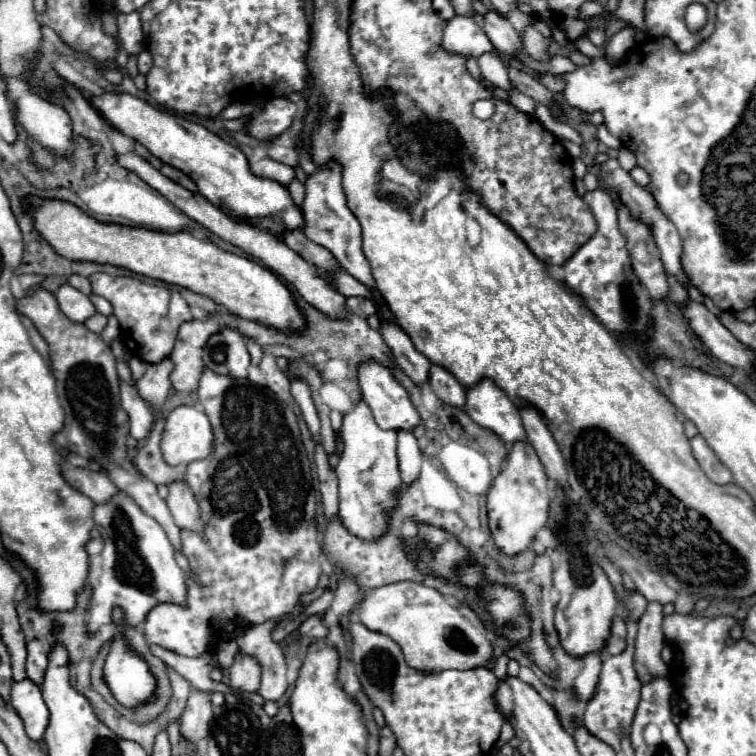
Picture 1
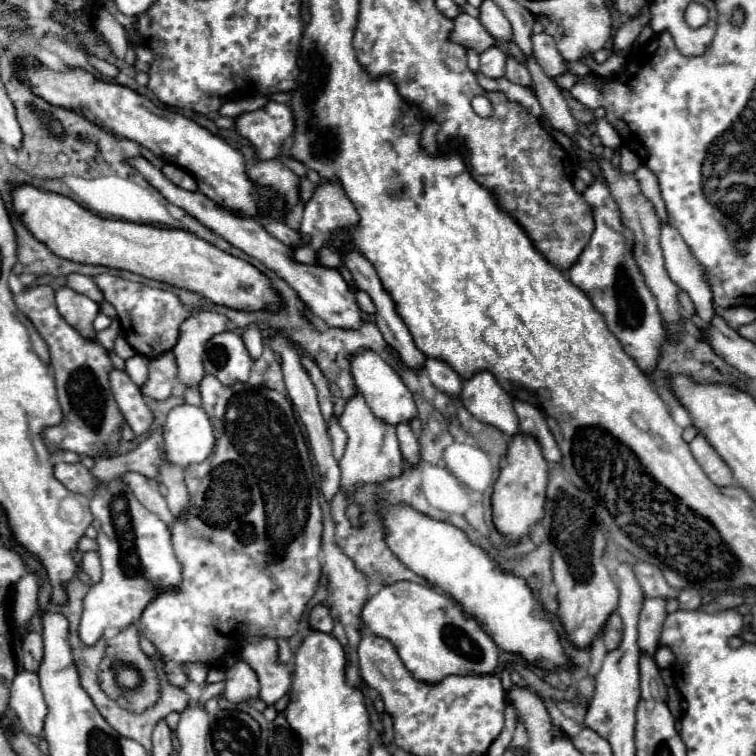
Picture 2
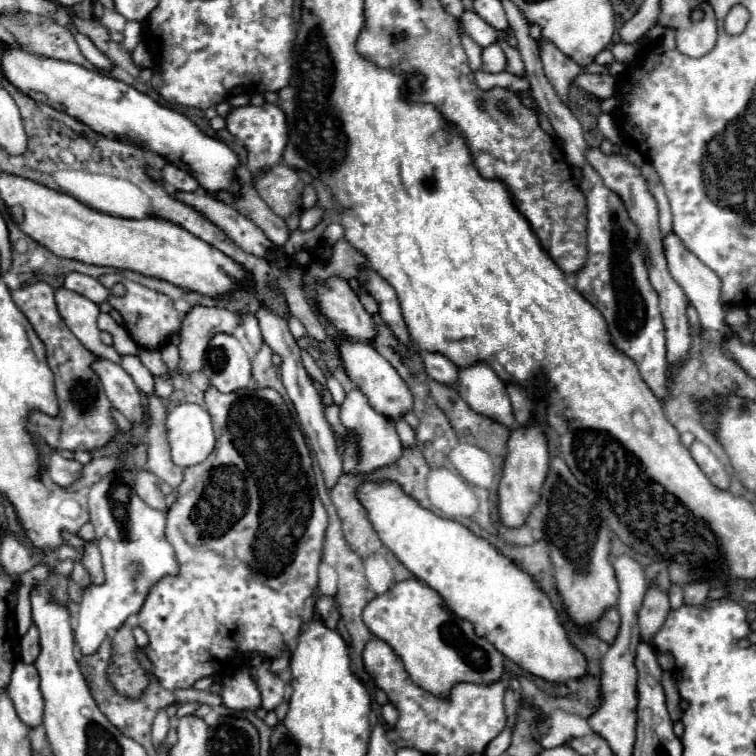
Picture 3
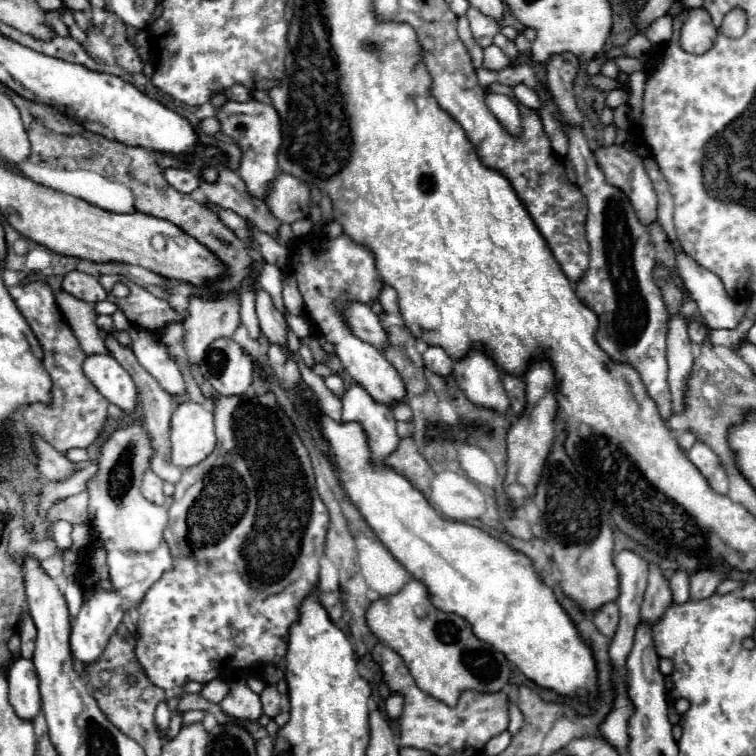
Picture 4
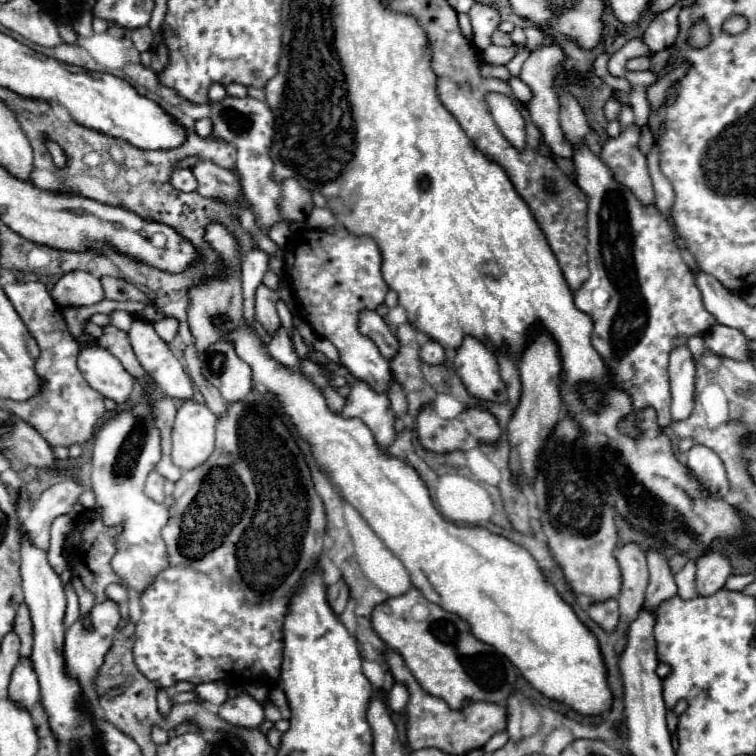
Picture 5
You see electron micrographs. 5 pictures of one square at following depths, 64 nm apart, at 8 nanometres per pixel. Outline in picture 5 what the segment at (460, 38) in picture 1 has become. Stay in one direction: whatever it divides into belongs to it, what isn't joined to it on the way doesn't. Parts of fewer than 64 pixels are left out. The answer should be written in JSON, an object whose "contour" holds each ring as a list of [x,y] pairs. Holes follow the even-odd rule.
{"contour":[[[474,4],[472,10],[468,12],[472,20],[472,30],[474,30],[474,46],[478,50],[484,50],[490,46],[490,36],[500,24],[500,10],[496,4]]]}

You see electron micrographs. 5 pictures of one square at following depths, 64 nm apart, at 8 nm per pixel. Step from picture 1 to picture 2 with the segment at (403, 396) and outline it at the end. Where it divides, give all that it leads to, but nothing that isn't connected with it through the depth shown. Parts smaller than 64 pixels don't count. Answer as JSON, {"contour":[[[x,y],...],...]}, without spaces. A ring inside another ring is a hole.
{"contour":[[[360,352],[360,356],[352,356],[352,378],[356,382],[356,390],[364,396],[366,404],[386,424],[410,422],[410,418],[416,416],[416,404],[412,392],[404,386],[404,382],[392,370],[392,366],[384,362],[380,356],[376,356],[376,352]]]}

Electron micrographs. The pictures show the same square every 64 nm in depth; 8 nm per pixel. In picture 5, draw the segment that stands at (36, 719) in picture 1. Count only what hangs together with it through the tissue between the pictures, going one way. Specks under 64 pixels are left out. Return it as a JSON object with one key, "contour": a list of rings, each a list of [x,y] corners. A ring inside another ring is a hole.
{"contour":[[[20,658],[16,664],[12,678],[10,678],[10,700],[22,708],[30,708],[34,702],[40,700],[40,686],[38,676],[30,658]]]}

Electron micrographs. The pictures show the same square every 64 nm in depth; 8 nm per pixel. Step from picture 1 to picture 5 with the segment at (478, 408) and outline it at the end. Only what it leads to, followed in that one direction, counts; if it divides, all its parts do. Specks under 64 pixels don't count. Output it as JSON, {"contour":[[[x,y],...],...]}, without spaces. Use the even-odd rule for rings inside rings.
{"contour":[[[464,336],[462,344],[454,350],[454,368],[472,396],[482,398],[482,400],[490,400],[490,402],[506,402],[508,400],[506,384],[500,378],[498,360],[496,360],[494,352],[486,344],[482,344],[478,338]]]}

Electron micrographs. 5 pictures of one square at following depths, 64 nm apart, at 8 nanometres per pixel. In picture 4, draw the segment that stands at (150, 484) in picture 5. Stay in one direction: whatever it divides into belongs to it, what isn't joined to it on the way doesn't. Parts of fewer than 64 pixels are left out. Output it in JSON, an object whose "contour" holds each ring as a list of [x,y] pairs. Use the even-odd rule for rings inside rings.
{"contour":[[[148,470],[144,474],[144,480],[142,480],[142,494],[146,500],[154,502],[154,504],[164,504],[164,492],[162,492],[162,486],[164,486],[164,480],[160,480],[152,470]]]}

